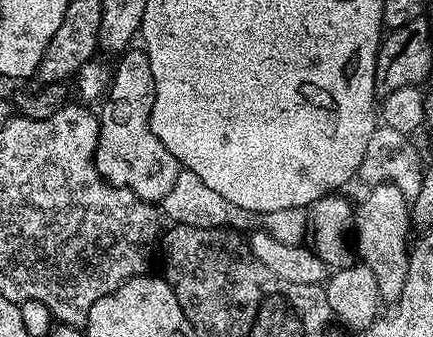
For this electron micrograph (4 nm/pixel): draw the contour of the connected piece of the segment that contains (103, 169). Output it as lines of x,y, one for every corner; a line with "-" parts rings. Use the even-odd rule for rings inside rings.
132,47
121,54
121,59
114,71
113,79
105,96
106,104
100,111
100,126
98,128
98,148
94,151
94,168
106,182
116,187
128,188
136,197
147,203
157,204
168,193
168,189
176,183
176,177
182,170
172,153
168,152
154,133
150,121
152,107
155,105
155,81
148,57
143,48

